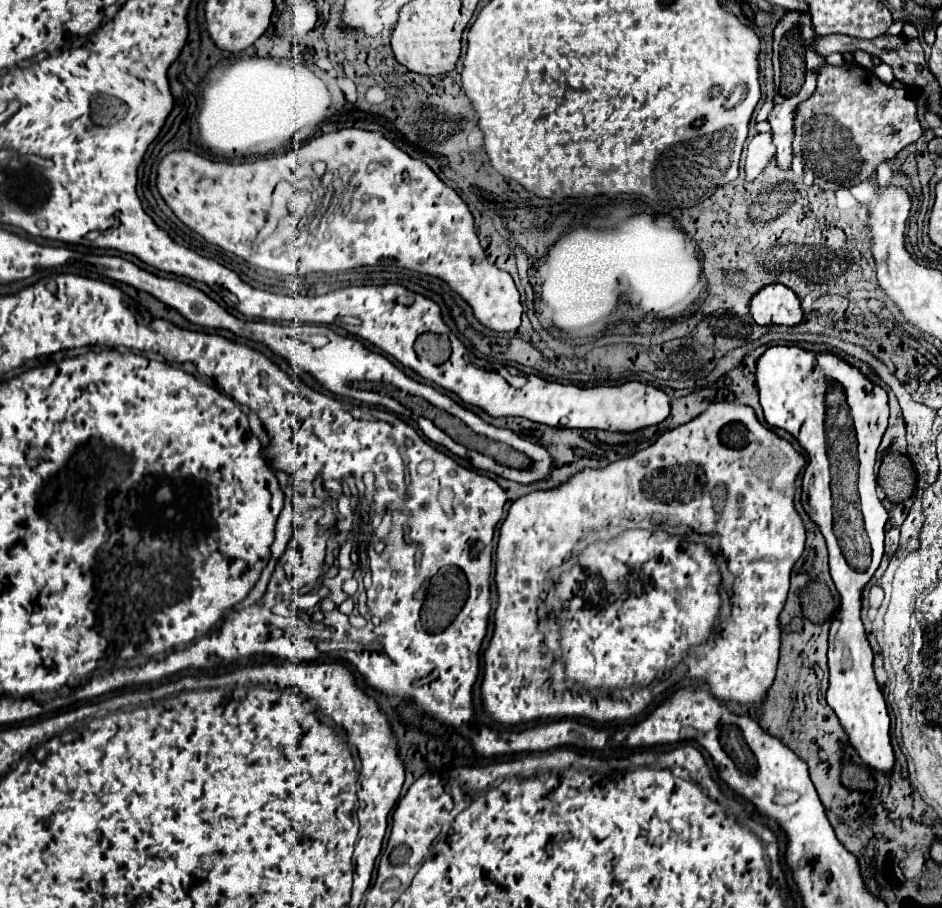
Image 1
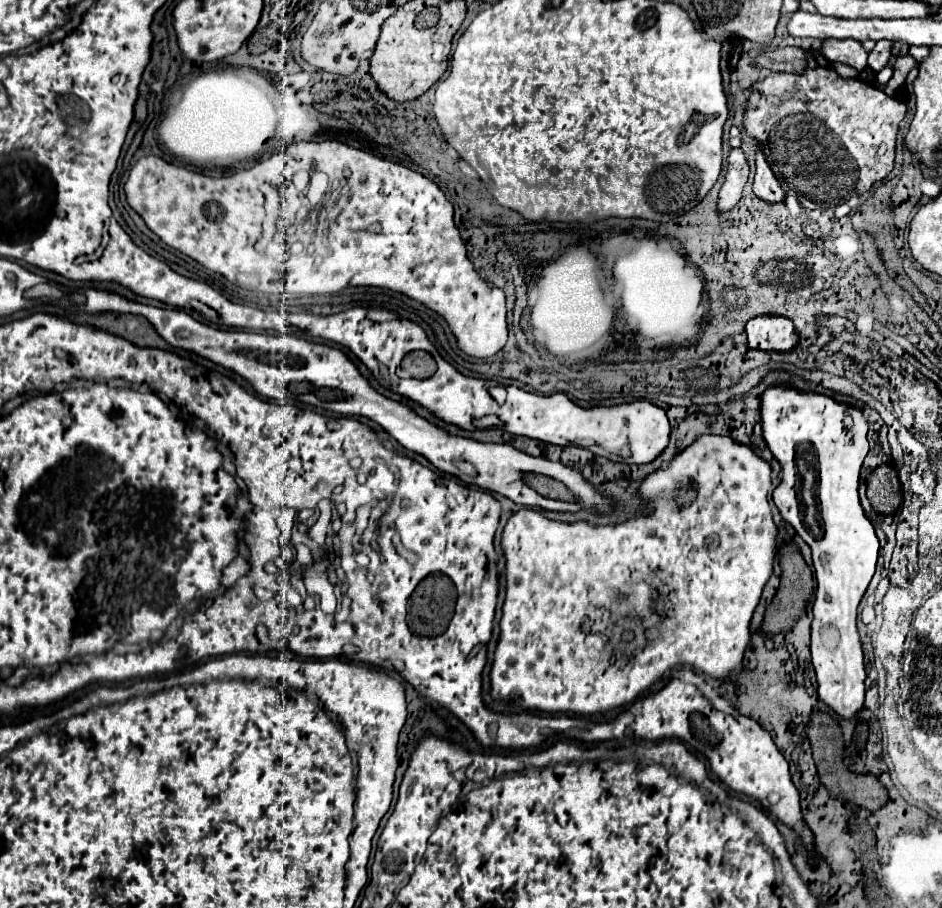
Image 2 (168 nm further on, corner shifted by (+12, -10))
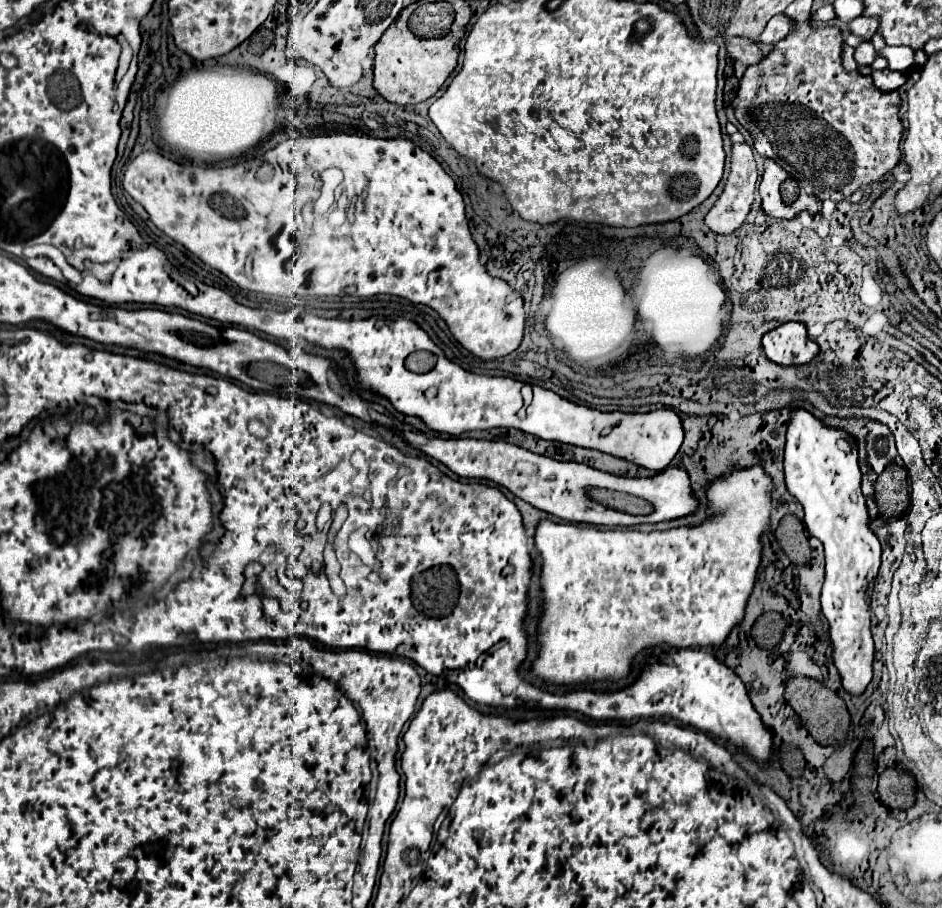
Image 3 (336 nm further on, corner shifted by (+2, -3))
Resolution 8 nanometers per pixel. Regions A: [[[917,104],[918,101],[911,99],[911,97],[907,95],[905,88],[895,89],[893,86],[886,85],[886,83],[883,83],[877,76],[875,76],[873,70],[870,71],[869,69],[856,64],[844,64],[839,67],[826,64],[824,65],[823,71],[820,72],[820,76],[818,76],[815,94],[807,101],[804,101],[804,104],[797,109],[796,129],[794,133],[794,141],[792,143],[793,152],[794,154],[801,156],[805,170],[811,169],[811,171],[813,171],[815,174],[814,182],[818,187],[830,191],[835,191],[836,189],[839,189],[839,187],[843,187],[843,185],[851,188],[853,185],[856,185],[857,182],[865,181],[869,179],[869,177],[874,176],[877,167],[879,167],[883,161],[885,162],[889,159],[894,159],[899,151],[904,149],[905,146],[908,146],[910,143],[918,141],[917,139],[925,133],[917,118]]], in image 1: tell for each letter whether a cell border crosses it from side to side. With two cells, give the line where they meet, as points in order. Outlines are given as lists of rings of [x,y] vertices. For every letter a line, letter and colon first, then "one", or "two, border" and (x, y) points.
A: one

